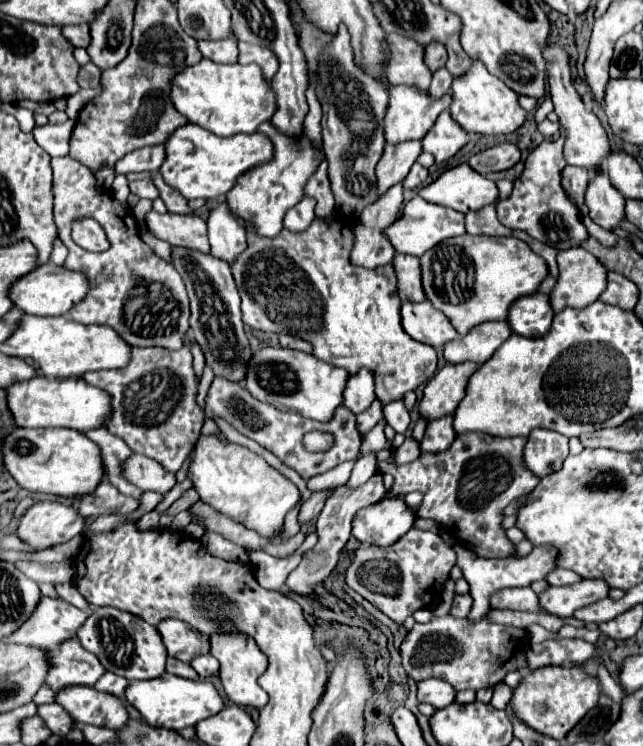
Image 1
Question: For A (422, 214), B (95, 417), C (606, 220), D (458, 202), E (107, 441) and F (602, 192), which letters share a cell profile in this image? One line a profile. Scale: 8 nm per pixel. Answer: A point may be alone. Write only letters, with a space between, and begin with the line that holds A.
A
B
C F
D
E

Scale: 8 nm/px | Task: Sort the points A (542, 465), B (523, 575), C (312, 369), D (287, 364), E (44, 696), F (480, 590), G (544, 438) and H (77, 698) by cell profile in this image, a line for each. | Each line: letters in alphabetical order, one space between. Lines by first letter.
A G
B F
C D
E
H

